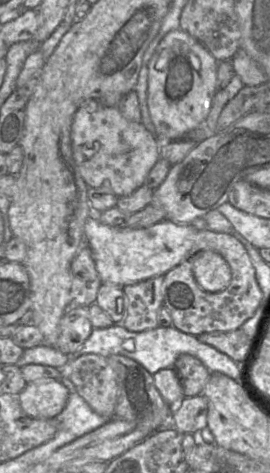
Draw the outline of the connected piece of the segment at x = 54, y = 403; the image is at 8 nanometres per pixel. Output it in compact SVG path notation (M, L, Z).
M44 380L27 383L18 400L25 414L37 419L54 419L65 408L69 398L69 383Z

